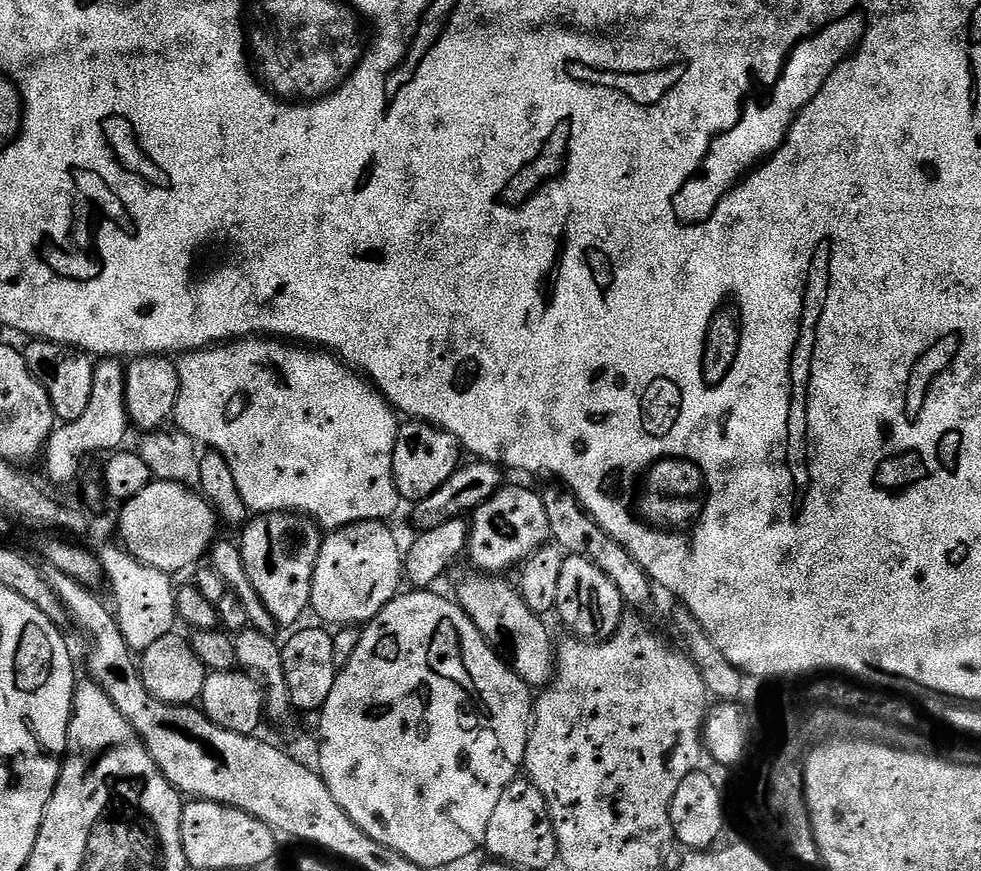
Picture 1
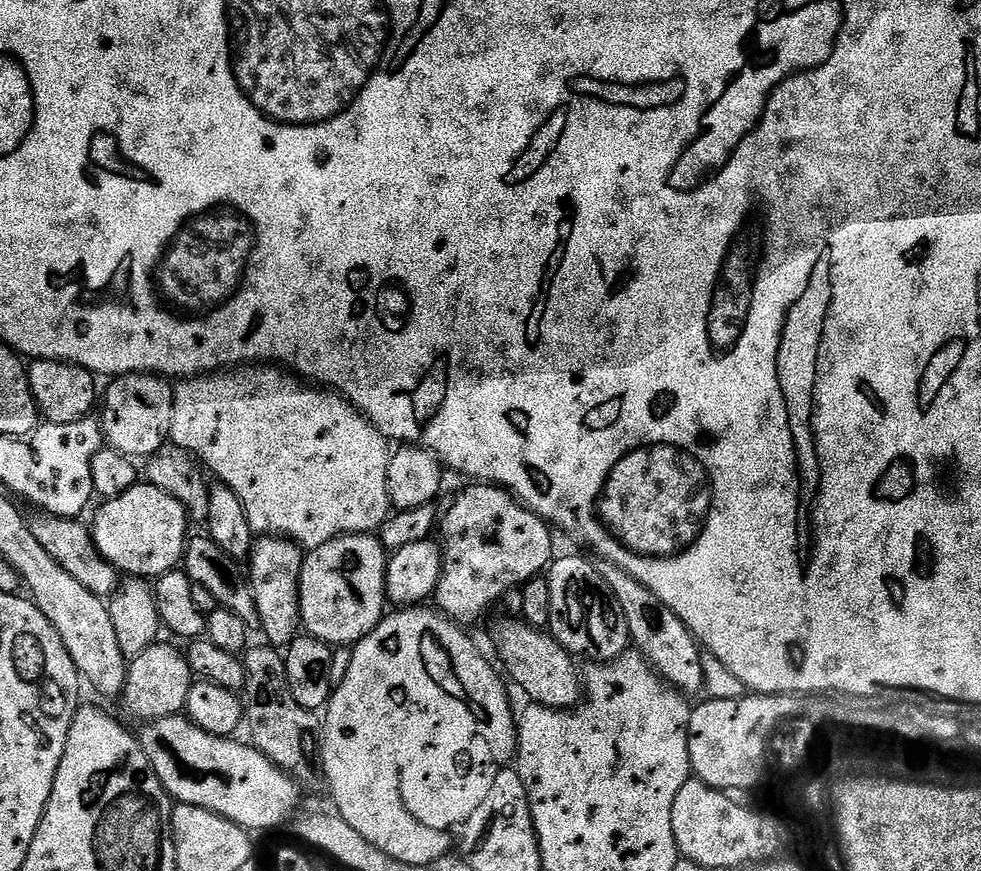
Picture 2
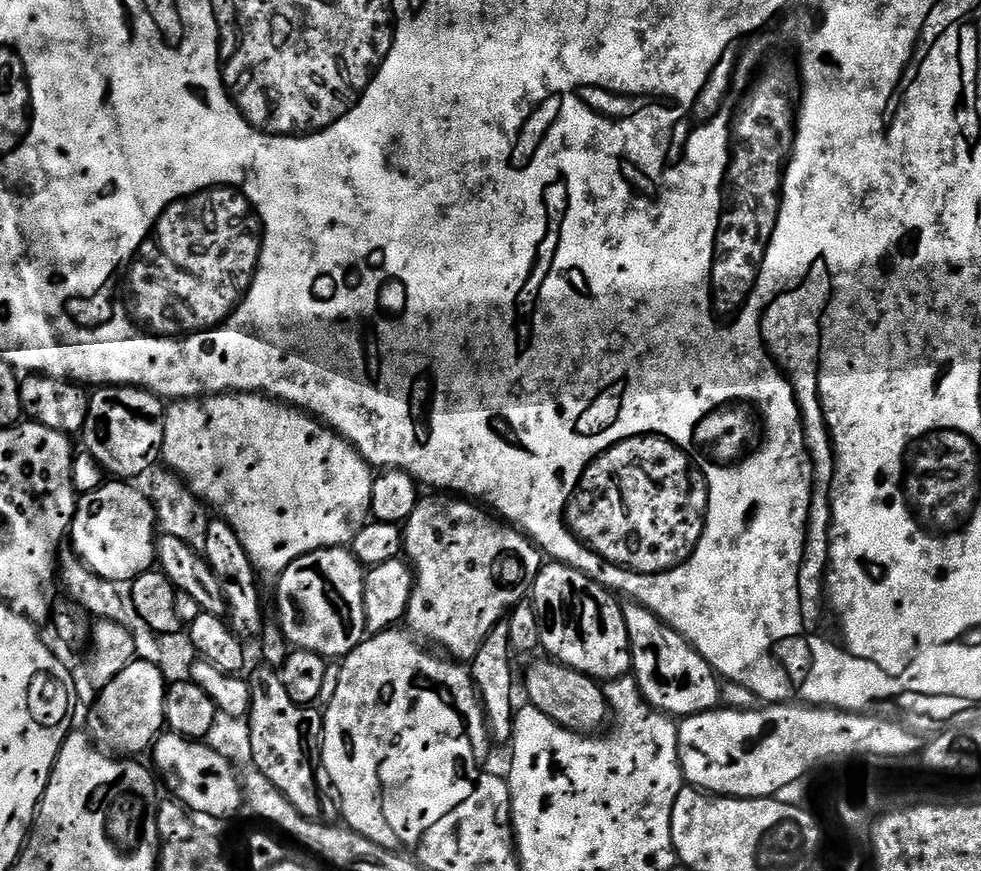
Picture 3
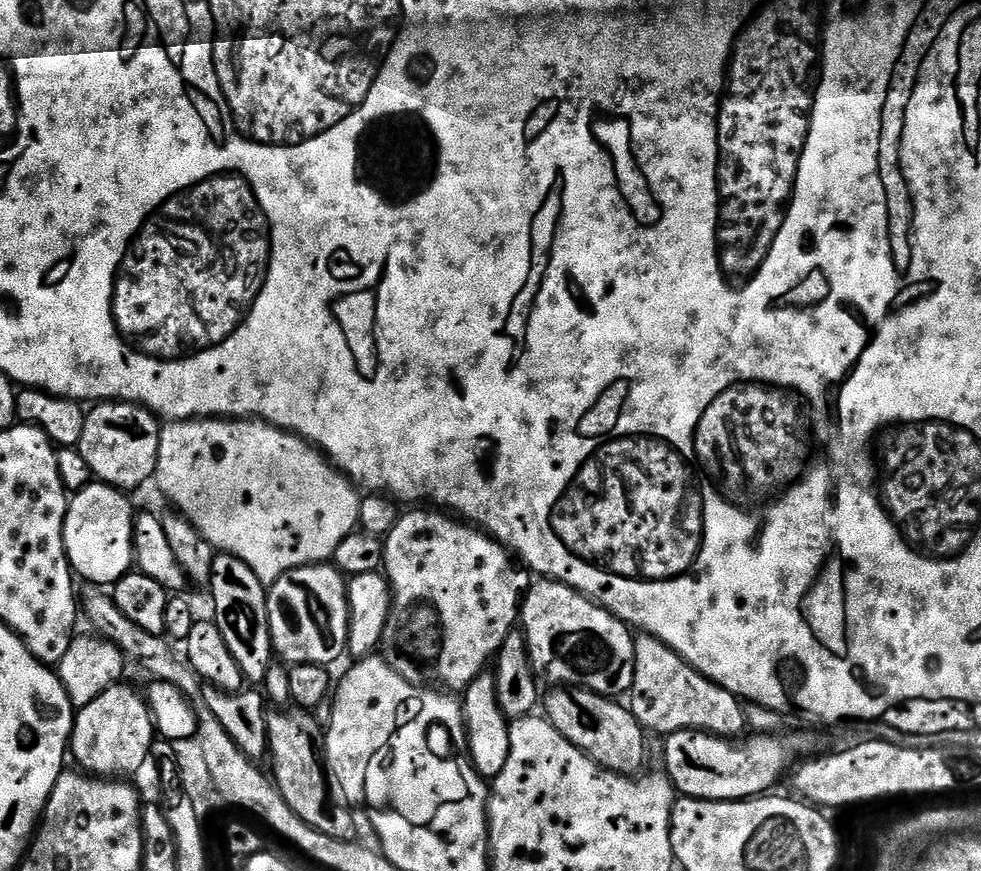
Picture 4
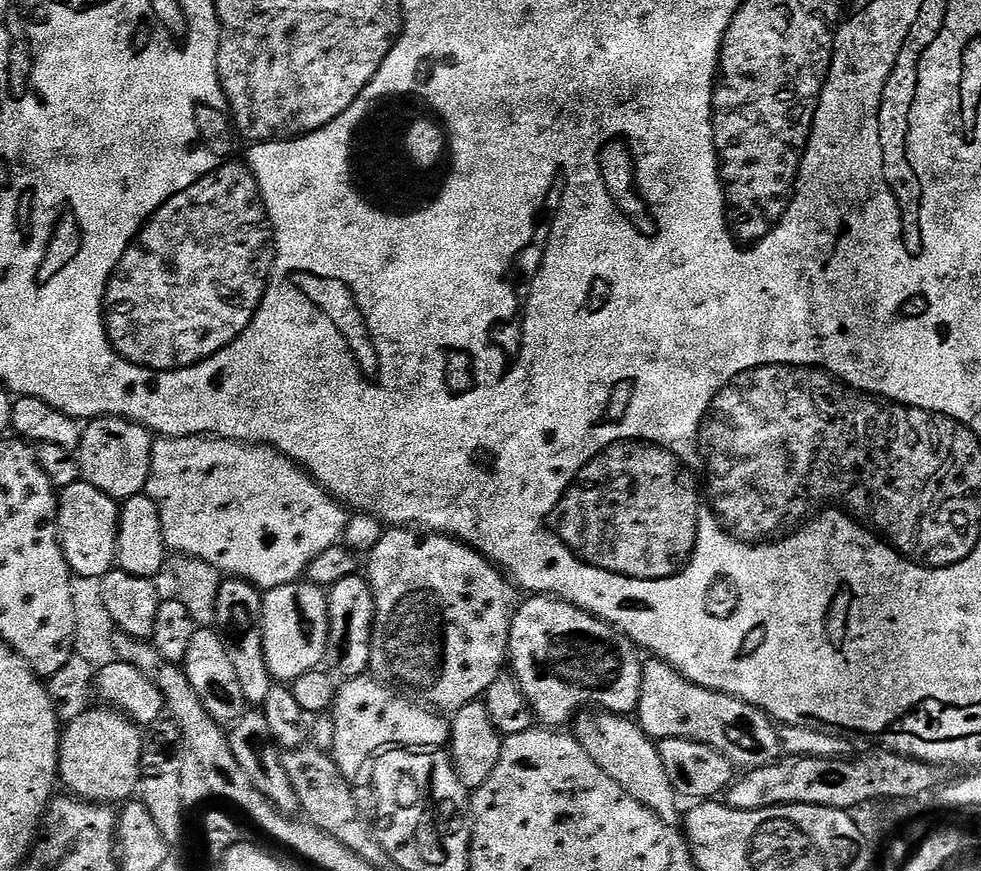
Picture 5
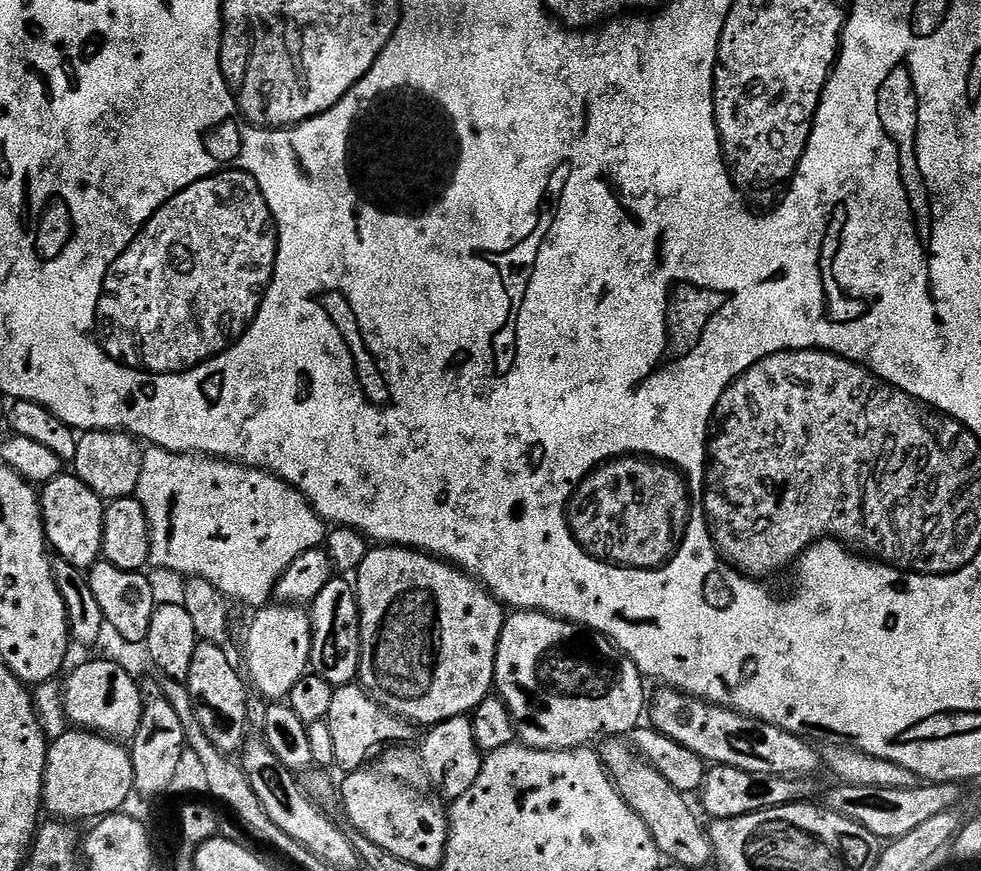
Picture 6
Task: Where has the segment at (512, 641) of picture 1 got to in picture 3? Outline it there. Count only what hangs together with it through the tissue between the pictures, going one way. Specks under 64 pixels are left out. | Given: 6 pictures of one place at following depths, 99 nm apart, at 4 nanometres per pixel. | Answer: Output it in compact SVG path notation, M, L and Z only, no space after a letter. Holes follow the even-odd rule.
M543 659L534 661L524 676L524 692L528 695L527 703L531 707L542 710L542 714L546 714L551 720L558 722L563 728L569 728L572 732L592 734L603 729L610 716L603 687L592 677L576 672L557 660Z

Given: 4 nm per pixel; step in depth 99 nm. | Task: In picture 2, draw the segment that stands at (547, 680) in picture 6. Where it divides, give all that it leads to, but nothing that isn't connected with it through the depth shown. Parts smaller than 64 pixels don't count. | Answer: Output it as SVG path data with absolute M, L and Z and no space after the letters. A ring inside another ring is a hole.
M580 556L553 559L546 579L550 592L547 631L566 651L576 658L585 656L588 662L617 660L629 651L626 618L593 561L583 560Z

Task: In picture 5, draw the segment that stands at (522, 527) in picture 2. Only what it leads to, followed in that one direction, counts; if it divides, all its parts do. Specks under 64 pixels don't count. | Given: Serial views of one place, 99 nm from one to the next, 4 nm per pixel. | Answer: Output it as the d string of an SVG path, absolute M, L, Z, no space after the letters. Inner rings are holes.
M408 526L389 527L385 531L384 537L378 542L378 546L374 546L372 551L367 553L366 560L368 560L366 579L368 585L372 587L372 604L376 608L372 615L372 637L370 638L371 667L374 672L376 668L375 675L382 678L385 685L397 686L396 684L404 683L406 687L421 692L429 700L427 703L433 709L444 714L454 714L462 706L480 700L484 691L490 686L490 682L494 682L494 678L498 678L502 674L503 668L500 667L505 667L506 664L512 619L518 607L517 589L514 587L513 581L492 561L487 560L481 552L476 552L470 545L464 544L452 536L441 536L439 532L413 530Z

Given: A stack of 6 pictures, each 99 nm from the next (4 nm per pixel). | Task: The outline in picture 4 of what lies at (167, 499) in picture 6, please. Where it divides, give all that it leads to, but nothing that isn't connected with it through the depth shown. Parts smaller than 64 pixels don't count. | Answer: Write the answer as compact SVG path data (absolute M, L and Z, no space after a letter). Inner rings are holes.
M197 418L194 420L177 420L168 422L161 427L160 445L158 446L158 462L154 484L164 491L164 496L173 504L181 515L202 534L206 542L212 544L217 553L228 552L234 558L242 558L254 574L265 586L278 582L287 571L296 567L306 567L307 564L323 564L331 561L336 554L336 548L351 532L357 531L360 522L361 493L357 485L353 484L315 444L309 444L301 436L283 428L276 428L273 424L265 424L263 420L251 418Z

